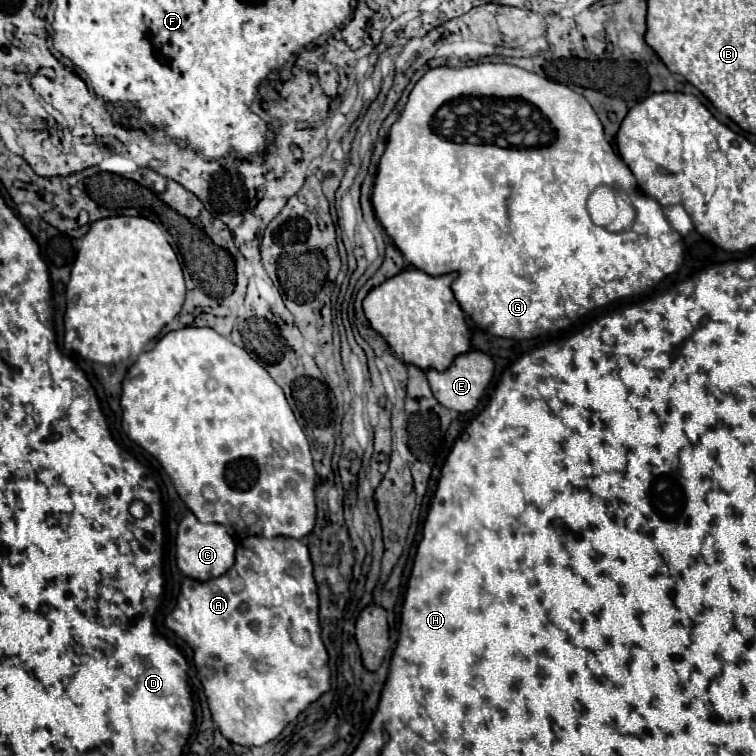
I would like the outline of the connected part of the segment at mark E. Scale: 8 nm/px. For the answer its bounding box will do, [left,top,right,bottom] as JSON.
[426,350,494,412]

